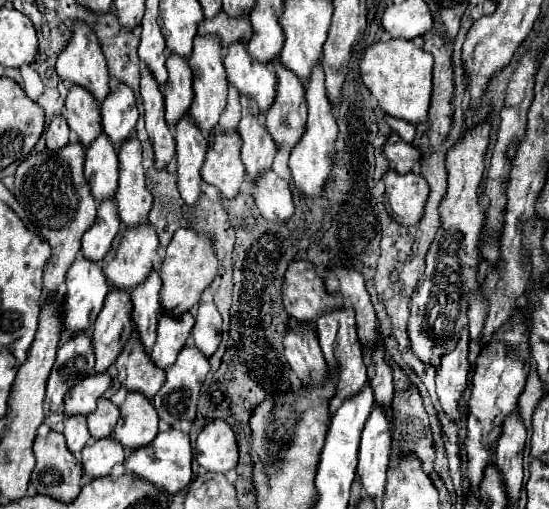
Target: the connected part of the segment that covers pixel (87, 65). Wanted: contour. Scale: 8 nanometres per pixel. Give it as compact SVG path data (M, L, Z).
M77 23L69 45L57 59L57 75L87 89L99 103L109 95L107 63L97 43L97 37L85 23Z

